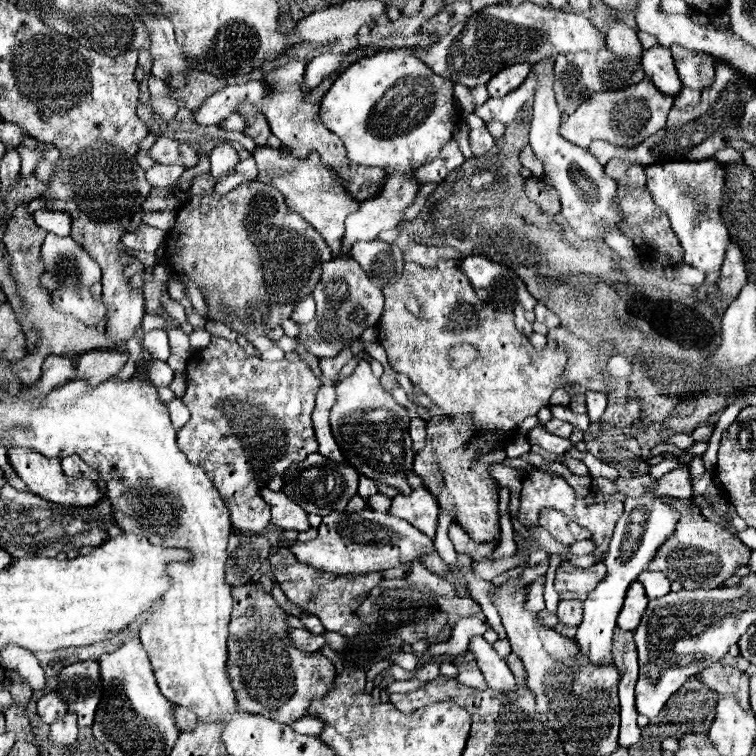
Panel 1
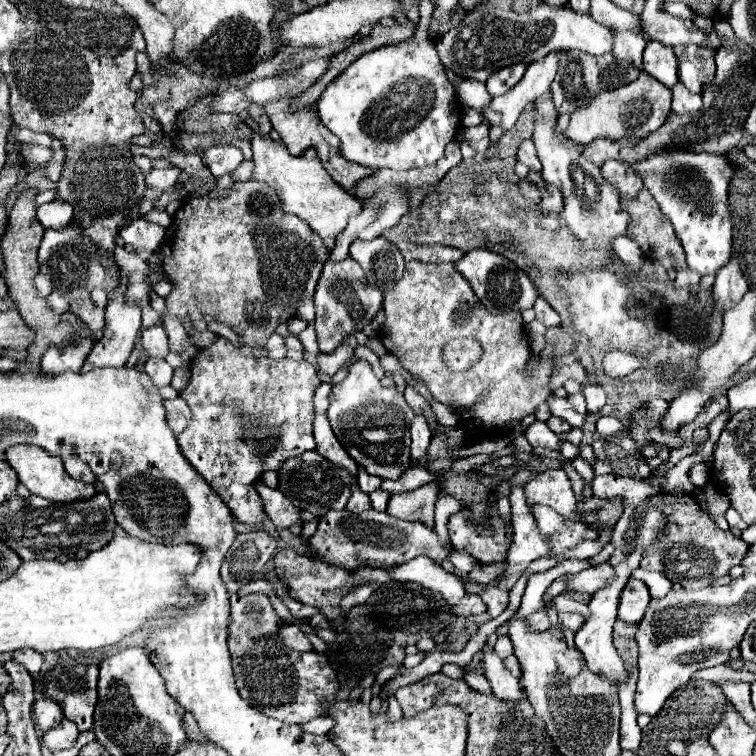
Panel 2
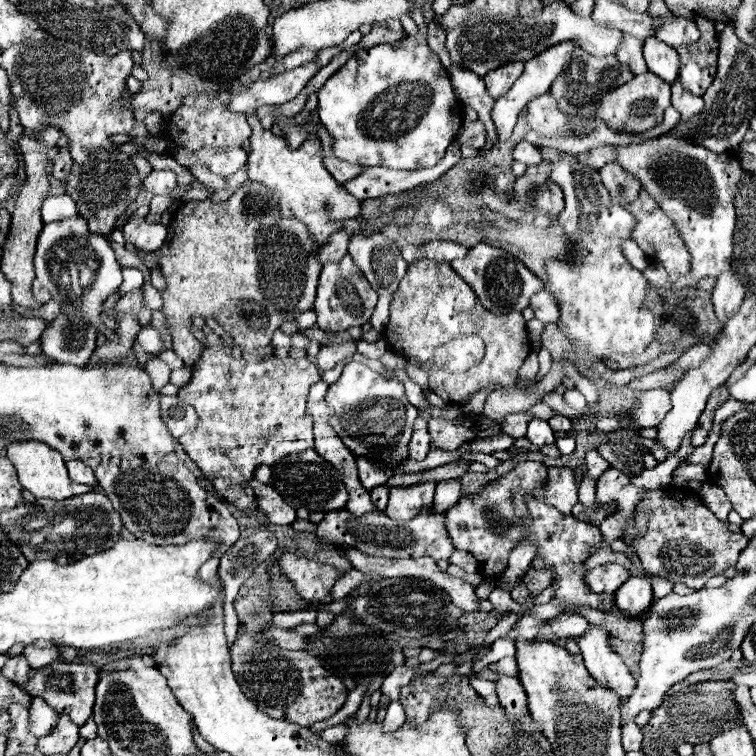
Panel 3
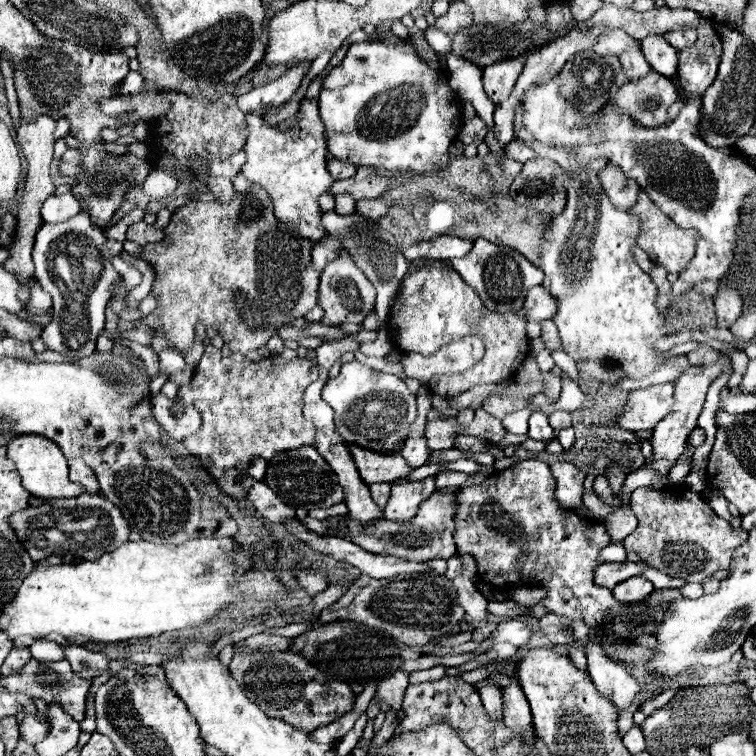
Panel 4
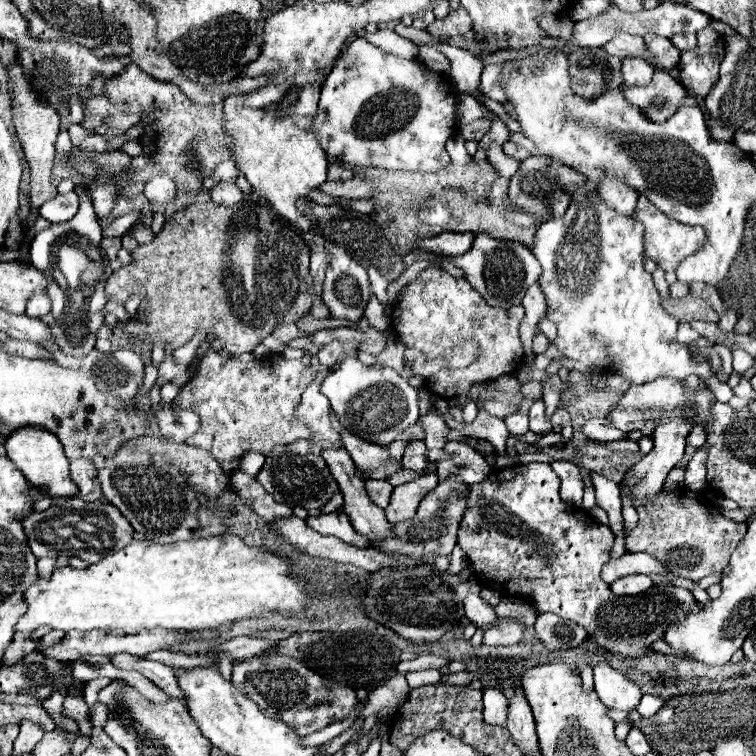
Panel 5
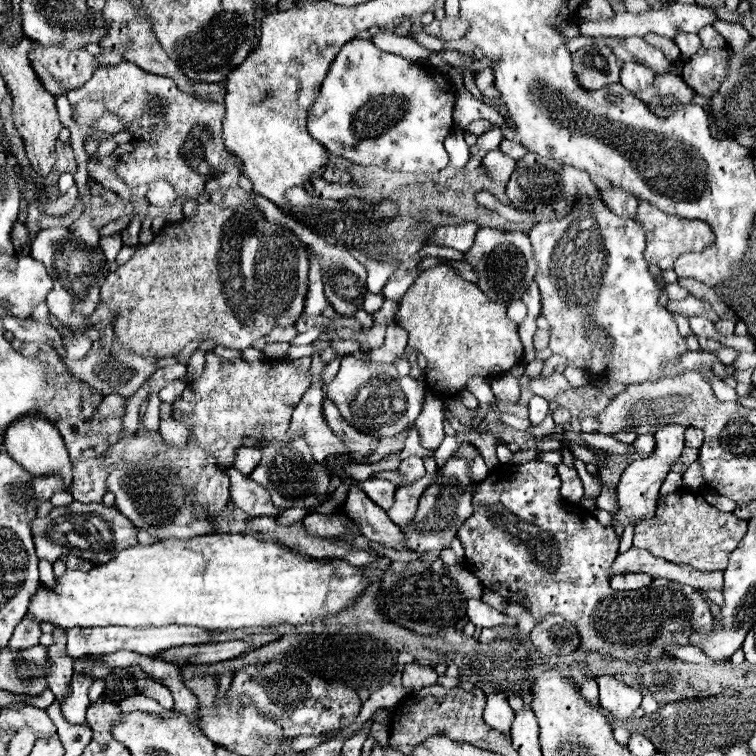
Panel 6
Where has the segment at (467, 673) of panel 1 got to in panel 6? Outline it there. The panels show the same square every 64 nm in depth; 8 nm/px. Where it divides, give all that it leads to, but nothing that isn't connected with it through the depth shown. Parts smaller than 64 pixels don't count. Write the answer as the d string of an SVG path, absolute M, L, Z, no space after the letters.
M488 694L484 708L484 722L494 730L510 732L512 720L514 720L514 710L508 706L508 700L498 694Z

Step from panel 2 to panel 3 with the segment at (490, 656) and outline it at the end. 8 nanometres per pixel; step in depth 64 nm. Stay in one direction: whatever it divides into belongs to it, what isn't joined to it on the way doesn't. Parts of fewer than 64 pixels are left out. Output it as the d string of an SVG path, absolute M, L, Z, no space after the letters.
M498 674L498 678L494 682L496 682L498 700L506 708L506 714L510 716L510 720L520 718L526 712L526 692L524 692L520 680L516 676Z

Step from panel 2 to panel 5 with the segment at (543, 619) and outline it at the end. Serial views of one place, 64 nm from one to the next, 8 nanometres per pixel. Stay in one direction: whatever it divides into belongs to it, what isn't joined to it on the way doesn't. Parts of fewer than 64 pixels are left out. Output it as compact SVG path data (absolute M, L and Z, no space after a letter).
M500 620L496 626L484 632L484 644L488 646L520 644L522 638L524 638L524 624L518 620Z

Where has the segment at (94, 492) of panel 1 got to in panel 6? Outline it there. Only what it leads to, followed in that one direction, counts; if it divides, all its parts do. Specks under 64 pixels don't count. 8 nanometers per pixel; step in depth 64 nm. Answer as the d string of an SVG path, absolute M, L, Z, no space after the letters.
M24 416L22 420L16 420L6 430L4 446L6 446L8 454L26 472L30 472L32 476L58 474L58 476L62 476L62 488L60 490L64 490L64 492L70 490L70 484L72 484L72 462L68 458L68 452L66 452L66 446L64 446L64 440L62 440L60 432L54 430L48 420L42 420L40 416Z

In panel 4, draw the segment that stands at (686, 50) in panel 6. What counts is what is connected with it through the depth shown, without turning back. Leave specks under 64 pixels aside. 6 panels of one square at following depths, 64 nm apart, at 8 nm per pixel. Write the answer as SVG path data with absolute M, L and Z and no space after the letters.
M684 28L684 30L670 30L666 34L662 34L664 40L668 44L672 44L674 48L682 50L686 46L692 46L696 42L696 30L694 28Z

